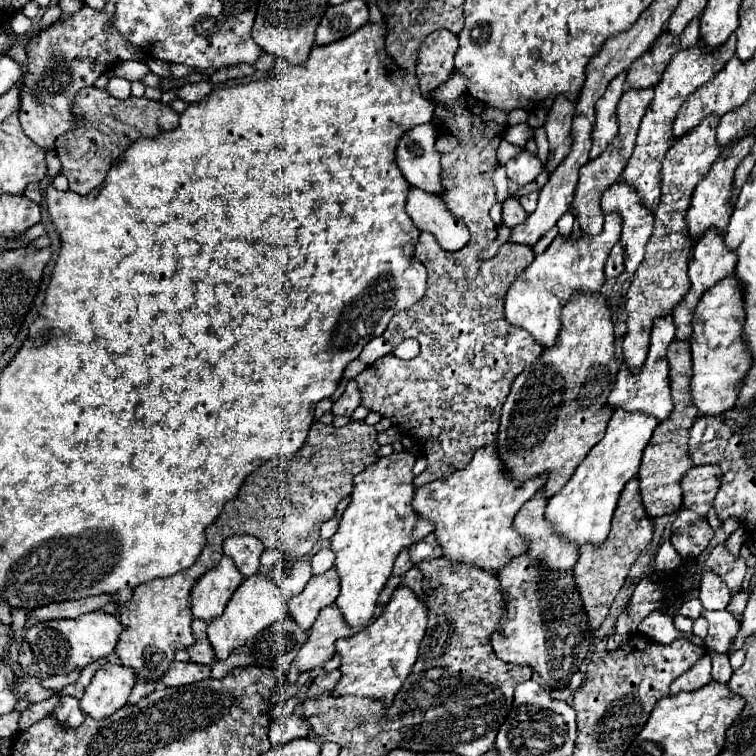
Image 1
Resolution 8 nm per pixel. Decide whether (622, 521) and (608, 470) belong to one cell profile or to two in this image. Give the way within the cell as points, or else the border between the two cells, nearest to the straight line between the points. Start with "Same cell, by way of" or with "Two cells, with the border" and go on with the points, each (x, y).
Two cells, with the border (579, 547), (587, 544), (603, 545), (611, 530), (612, 518), (615, 514), (620, 494), (624, 490), (624, 486), (637, 475)

